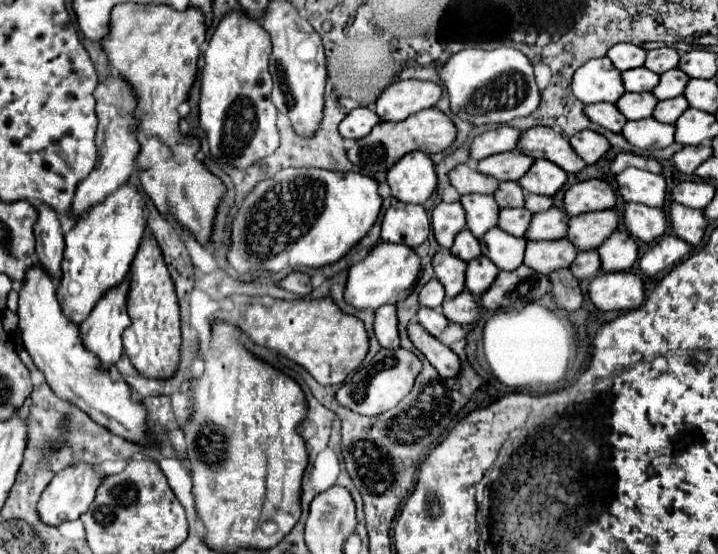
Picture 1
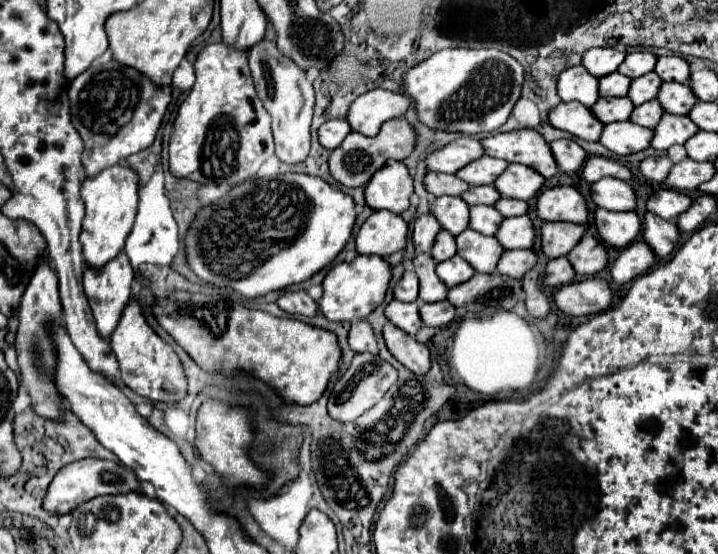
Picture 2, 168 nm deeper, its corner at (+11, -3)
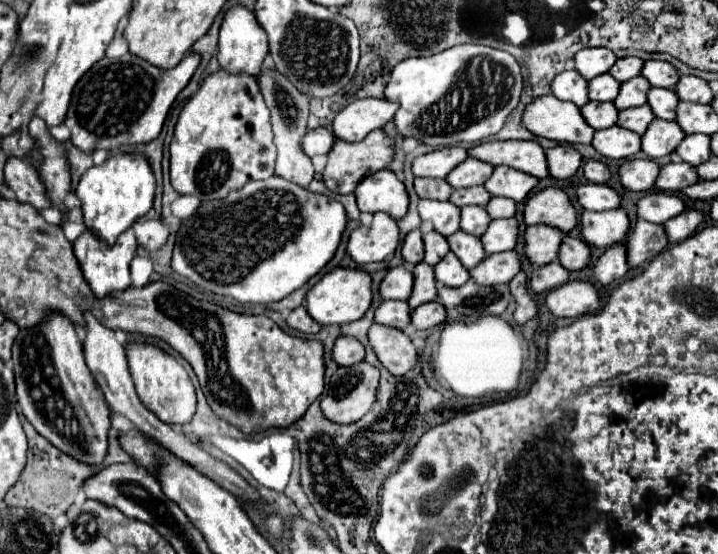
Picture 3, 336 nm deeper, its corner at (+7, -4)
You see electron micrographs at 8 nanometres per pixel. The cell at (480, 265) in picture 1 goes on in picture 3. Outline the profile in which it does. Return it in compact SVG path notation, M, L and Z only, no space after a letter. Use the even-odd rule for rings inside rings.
M447 253L435 265L435 279L447 287L461 287L469 279L469 271L461 265L461 261L457 261L453 253Z

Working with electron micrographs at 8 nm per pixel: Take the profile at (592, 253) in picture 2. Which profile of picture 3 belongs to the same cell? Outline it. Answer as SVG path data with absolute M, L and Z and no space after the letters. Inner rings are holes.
M569 235L563 237L561 247L559 247L559 263L569 269L569 271L579 271L589 263L589 245L581 239L573 239Z

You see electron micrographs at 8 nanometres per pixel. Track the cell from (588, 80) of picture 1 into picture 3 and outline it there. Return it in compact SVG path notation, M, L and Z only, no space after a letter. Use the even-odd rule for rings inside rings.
M575 69L559 73L551 83L551 91L557 99L575 103L577 107L581 107L589 101L587 99L587 81Z

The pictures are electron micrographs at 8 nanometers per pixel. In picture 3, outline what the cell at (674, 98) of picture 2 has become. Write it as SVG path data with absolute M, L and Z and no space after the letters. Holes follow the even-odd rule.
M651 87L647 91L647 105L651 107L653 115L657 119L665 119L665 121L675 121L675 107L677 107L677 95L673 93L673 89L659 89L659 87Z

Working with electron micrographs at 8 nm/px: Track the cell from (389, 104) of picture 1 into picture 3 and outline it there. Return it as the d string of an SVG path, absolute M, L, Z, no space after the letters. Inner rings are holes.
M357 99L333 119L333 137L349 143L361 141L373 129L381 129L385 123L389 123L395 111L397 105L385 99Z

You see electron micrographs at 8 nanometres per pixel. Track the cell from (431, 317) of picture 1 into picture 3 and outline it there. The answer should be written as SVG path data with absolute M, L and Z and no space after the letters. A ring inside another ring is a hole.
M383 301L375 309L375 321L381 325L405 329L409 325L409 317L411 317L411 311L407 307L409 305L403 301Z

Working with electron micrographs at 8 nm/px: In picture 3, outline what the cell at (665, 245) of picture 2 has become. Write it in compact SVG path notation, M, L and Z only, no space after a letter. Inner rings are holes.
M637 219L633 233L627 237L627 263L631 269L643 267L653 257L657 257L667 247L667 237L663 225L653 225L649 221Z

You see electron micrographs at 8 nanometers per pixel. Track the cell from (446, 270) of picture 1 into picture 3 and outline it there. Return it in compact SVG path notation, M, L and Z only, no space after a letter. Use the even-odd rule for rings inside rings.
M417 263L413 269L413 277L415 277L413 291L411 291L411 297L407 299L409 309L415 309L421 303L437 299L437 285L433 279L433 267L429 267L425 263Z

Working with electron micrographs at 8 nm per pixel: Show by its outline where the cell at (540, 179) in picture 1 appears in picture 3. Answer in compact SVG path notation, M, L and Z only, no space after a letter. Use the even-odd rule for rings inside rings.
M495 167L493 175L485 181L485 189L491 195L501 195L501 197L509 197L513 201L523 201L529 191L537 185L539 179L521 173L517 169L509 169L509 167Z

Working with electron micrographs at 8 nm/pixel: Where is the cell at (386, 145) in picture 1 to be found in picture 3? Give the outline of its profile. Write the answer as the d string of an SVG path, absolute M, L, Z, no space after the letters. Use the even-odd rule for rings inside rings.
M381 129L371 131L359 143L337 141L335 147L327 155L327 167L323 171L323 183L333 193L341 193L341 195L353 193L357 183L363 181L363 177L369 177L369 175L385 169L391 163L391 159L393 159L393 141Z

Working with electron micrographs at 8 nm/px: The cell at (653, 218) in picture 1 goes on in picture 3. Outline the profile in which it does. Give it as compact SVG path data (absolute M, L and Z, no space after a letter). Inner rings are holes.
M623 209L609 211L583 211L579 217L581 235L589 245L609 247L625 239L629 231L629 219Z

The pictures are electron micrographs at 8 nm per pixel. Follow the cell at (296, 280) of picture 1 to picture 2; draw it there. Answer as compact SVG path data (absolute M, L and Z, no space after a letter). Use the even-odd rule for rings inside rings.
M297 290L297 292L285 292L277 300L279 308L289 312L289 314L303 314L303 316L313 316L317 312L315 302L307 296L307 292Z

